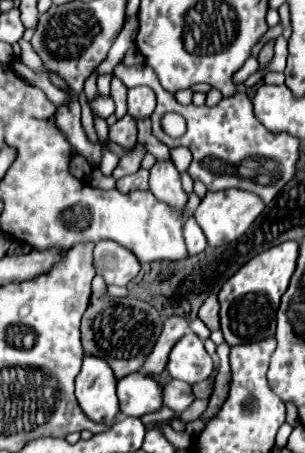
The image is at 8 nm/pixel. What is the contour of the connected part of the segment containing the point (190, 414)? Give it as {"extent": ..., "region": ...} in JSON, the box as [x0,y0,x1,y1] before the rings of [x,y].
{"extent":[180,400,206,423],"region":[[[196,400],[187,410],[181,413],[180,418],[183,422],[188,423],[200,417],[205,410],[206,405],[203,403],[203,401]]]}

